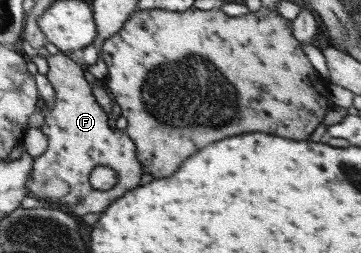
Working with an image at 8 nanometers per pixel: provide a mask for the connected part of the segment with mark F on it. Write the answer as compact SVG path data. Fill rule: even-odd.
M59 53L47 57L47 61L50 70L46 76L54 88L54 101L39 129L48 136L48 147L43 154L33 158L26 188L32 197L45 200L54 208L61 208L70 214L82 217L102 212L114 198L140 184L143 174L136 158L134 141L126 131L110 127L108 113L95 100L84 71L74 60ZM98 166L108 166L118 173L118 182L112 189L97 191L90 184L90 174Z

